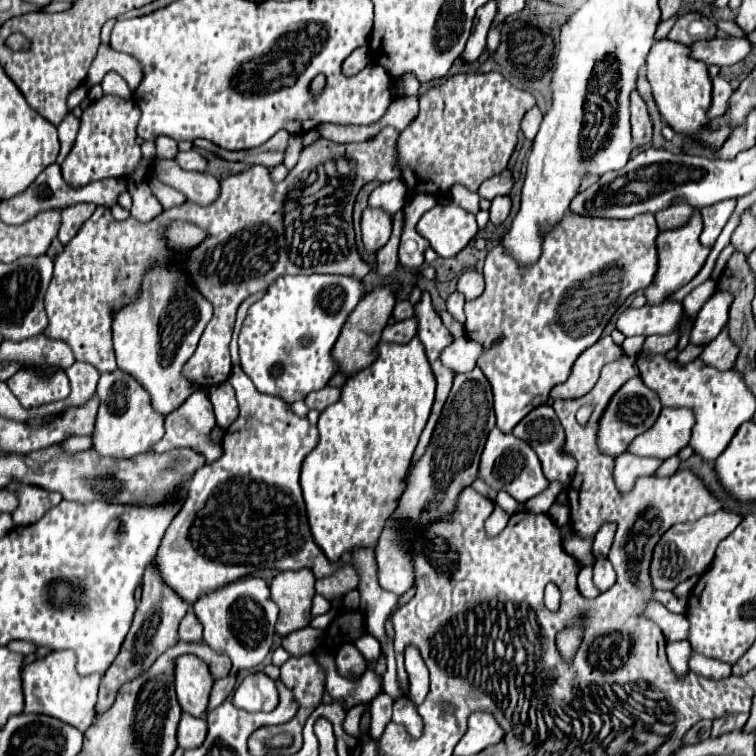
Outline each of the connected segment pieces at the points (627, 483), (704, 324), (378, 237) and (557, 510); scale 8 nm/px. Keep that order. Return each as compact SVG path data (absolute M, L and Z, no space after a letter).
M621 454L615 458L615 484L621 492L629 492L639 476L655 474L661 466L659 458L637 458L635 454Z
M715 290L715 294L703 304L699 310L699 316L691 330L691 344L709 344L725 326L729 302L733 302L733 294L725 294L721 290Z
M367 206L363 210L361 232L363 232L363 244L367 252L377 252L387 244L391 236L391 222L393 222L393 216L383 208Z
M555 502L549 510L547 516L557 524L557 526L567 526L569 524L569 506Z

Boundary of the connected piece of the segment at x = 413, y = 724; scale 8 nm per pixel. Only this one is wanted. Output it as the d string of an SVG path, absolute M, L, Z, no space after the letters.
M399 698L395 704L393 704L393 722L397 724L405 724L407 726L407 732L413 736L413 738L419 738L421 732L423 732L423 722L415 710L415 704L407 698Z

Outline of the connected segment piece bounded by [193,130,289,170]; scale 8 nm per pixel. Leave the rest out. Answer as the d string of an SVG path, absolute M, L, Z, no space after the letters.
M277 132L273 138L269 138L269 142L253 148L253 150L241 150L241 152L229 152L229 150L221 150L215 144L207 142L207 140L195 140L193 146L195 148L203 148L207 152L213 152L215 156L229 160L229 162L245 162L245 164L261 164L265 168L275 168L279 164L283 164L285 160L285 150L287 150L287 132Z

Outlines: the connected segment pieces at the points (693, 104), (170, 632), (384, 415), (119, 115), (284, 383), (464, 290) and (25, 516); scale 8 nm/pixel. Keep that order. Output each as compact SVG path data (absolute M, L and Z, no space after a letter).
M667 38L655 42L647 56L647 80L653 88L653 98L663 122L677 134L683 134L713 152L731 136L731 128L725 124L723 128L709 128L711 120L707 118L707 110L711 106L711 78L703 62L689 58L689 48L685 44L671 42Z
M151 560L149 566L145 568L145 574L143 574L143 596L141 596L141 602L137 606L131 630L129 630L129 634L127 634L127 638L125 638L125 642L121 646L121 652L117 654L117 658L113 660L113 664L109 666L109 670L105 672L105 676L101 680L97 714L107 712L109 706L113 704L113 700L115 700L117 690L125 682L129 682L129 680L137 678L139 674L143 674L145 670L149 670L149 666L157 660L161 650L167 650L169 646L177 644L177 640L179 640L177 638L177 628L179 628L181 618L187 614L187 610L189 610L189 604L185 600L181 600L175 594L175 590L171 590L161 580L157 564L155 564L155 560Z
M413 338L409 344L379 342L377 352L379 356L371 366L359 370L347 380L347 384L341 388L339 402L321 412L317 422L321 436L319 444L305 458L301 468L301 490L309 528L313 540L329 562L339 562L343 554L357 548L371 548L381 536L389 514L393 514L405 490L407 470L435 398L435 376L419 338Z
M101 96L97 102L89 104L83 110L77 140L69 156L61 164L65 182L71 186L85 186L89 182L103 180L103 178L129 176L141 160L141 148L135 142L137 138L135 128L137 128L139 116L141 116L141 110L137 110L137 104L131 98L125 100L119 96Z
M287 274L277 278L265 290L265 296L249 308L239 332L241 368L257 390L293 404L305 400L309 392L325 388L333 374L339 372L331 348L363 294L363 282L351 276Z
M467 270L457 284L457 290L467 298L467 300L475 300L481 296L481 292L485 290L485 280L483 274L477 270Z
M11 482L7 490L19 494L19 508L13 512L13 522L17 526L27 526L43 518L47 510L57 506L61 502L61 494L47 492L37 486L23 486L17 482Z

